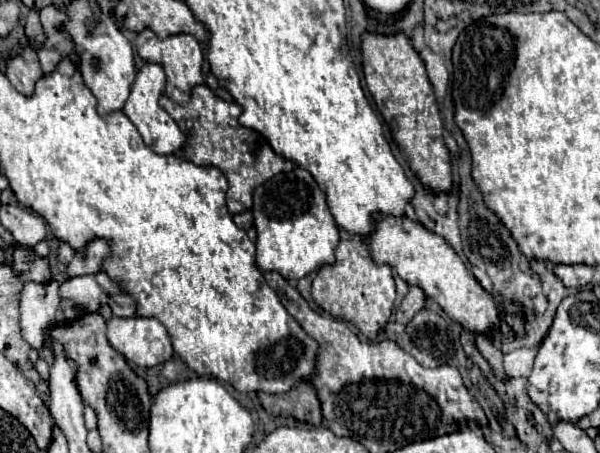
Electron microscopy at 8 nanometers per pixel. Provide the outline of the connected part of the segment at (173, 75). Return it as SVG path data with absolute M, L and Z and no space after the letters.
M144 29L138 33L134 47L146 63L158 63L164 69L164 73L166 73L166 95L172 101L176 101L180 105L188 103L192 87L204 83L204 75L202 75L204 55L202 55L200 43L192 35L170 35L166 39L160 39L150 29Z

